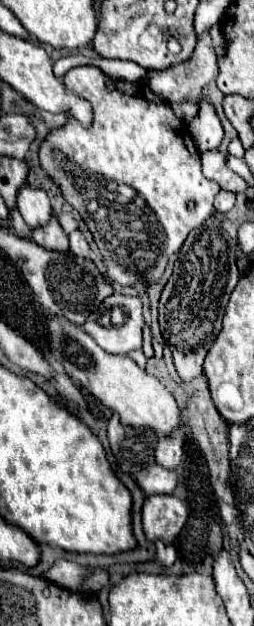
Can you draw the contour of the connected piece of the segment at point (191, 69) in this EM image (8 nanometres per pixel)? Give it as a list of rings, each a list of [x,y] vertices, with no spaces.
[[[206,35],[198,41],[192,57],[180,65],[160,71],[148,71],[148,85],[165,99],[176,103],[198,103],[198,97],[208,81],[218,75],[218,61],[212,49],[212,39]]]

